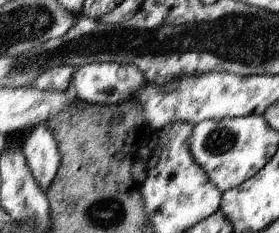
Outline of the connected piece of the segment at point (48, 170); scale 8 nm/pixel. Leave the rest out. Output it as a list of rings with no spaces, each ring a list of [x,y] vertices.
[[[43,123],[34,127],[22,139],[20,147],[33,178],[46,192],[55,180],[61,164],[61,155],[53,134],[52,123]]]

